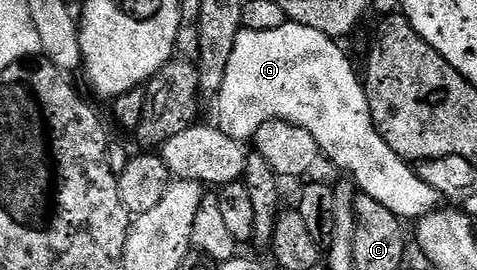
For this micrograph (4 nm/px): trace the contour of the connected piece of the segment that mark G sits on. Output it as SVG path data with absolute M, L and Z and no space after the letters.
M292 22L275 30L242 28L235 38L235 50L231 50L231 62L227 62L227 78L223 78L223 86L215 97L216 123L221 131L242 142L252 141L263 122L282 120L303 126L303 130L315 138L322 157L326 161L329 159L339 171L346 172L350 176L346 177L352 181L360 195L375 198L375 202L387 206L391 214L400 216L405 222L416 222L436 212L443 204L440 194L427 186L427 182L423 182L420 171L415 170L410 161L395 154L395 150L383 142L373 121L362 77L358 69L357 72L353 69L352 62L337 44L340 43L334 37L319 30L311 30L311 26Z

